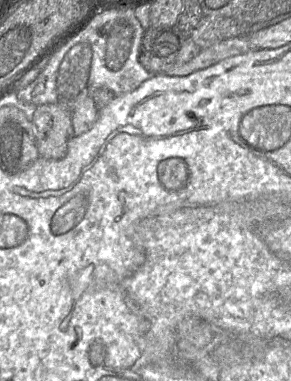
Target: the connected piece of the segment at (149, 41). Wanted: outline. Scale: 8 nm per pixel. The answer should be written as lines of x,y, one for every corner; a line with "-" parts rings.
150,26
142,38
140,63
151,75
163,72
176,62
186,37
189,36
180,32
176,26

